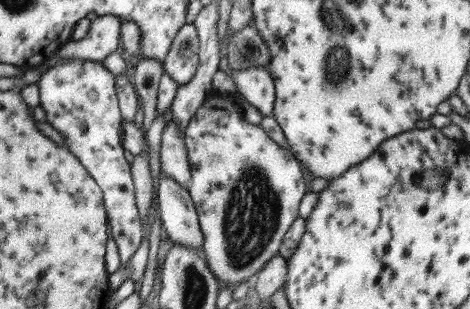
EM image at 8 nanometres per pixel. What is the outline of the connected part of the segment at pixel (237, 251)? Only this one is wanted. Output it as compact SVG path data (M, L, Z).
M225 99L205 100L190 119L183 136L190 169L186 190L198 217L205 263L221 286L241 283L278 253L283 235L298 218L299 200L306 192L302 169L289 150L275 144L258 125L245 122L242 110L232 107Z

